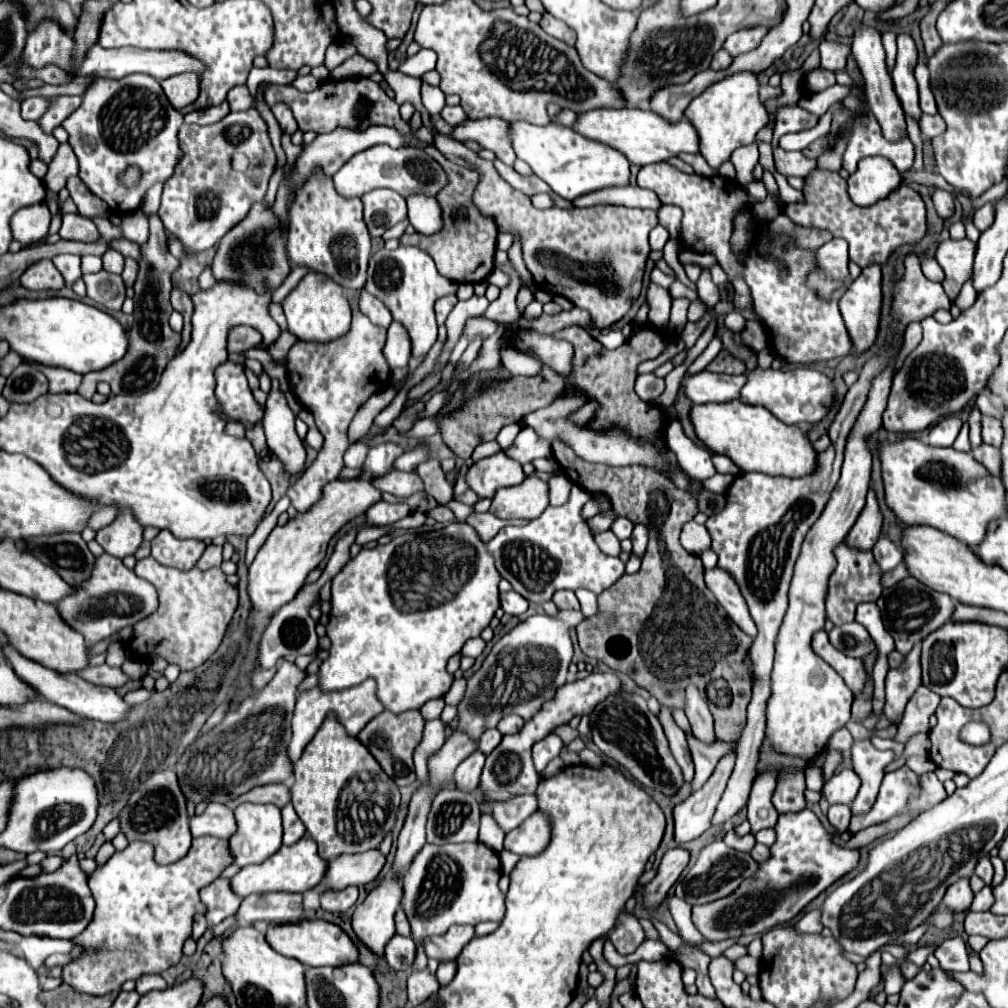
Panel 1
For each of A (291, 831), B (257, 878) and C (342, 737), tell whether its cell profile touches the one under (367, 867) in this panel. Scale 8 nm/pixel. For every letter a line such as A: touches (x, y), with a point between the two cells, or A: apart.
A: apart
B: touches (323, 876)
C: touches (353, 853)

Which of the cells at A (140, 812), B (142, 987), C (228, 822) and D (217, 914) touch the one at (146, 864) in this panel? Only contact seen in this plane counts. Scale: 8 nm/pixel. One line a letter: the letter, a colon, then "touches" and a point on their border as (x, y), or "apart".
A: touches (153, 851)
B: touches (147, 973)
C: touches (211, 835)
D: touches (200, 896)

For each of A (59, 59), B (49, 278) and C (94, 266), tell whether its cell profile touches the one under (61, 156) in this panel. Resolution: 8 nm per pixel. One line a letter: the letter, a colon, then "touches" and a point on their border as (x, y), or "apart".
A: apart
B: apart
C: apart

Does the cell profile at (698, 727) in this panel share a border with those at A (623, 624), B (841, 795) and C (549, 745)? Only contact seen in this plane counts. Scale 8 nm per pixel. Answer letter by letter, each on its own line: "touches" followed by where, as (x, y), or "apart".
A: touches (707, 706)
B: apart
C: apart

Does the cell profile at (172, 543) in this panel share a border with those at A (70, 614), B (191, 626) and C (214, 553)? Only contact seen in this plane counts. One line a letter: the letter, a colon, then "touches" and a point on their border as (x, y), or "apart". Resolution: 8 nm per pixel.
A: apart
B: touches (170, 566)
C: touches (201, 555)

